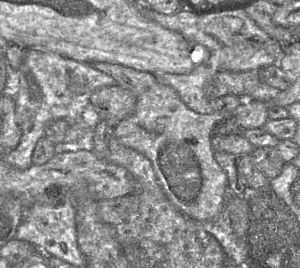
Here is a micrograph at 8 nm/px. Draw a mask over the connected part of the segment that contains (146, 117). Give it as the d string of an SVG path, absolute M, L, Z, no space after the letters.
M157 82L137 97L133 114L117 124L114 135L121 145L138 151L151 161L157 180L173 206L187 217L203 222L217 218L224 210L228 197L227 175L215 160L211 137L215 126L231 115L194 112L184 104L172 87Z

